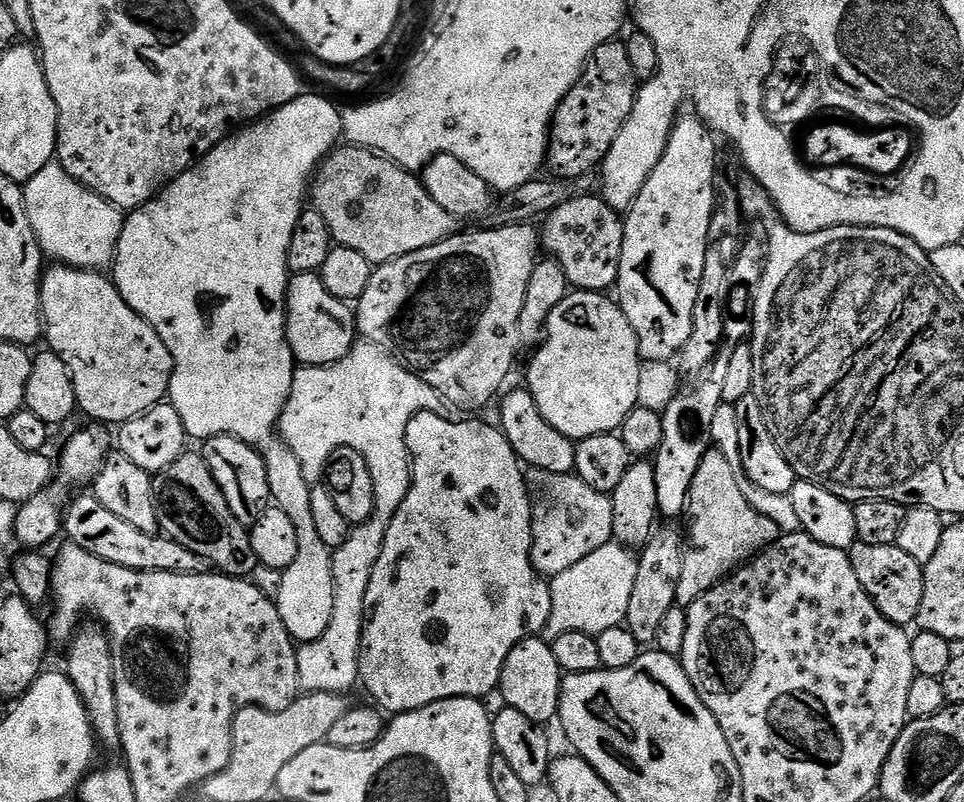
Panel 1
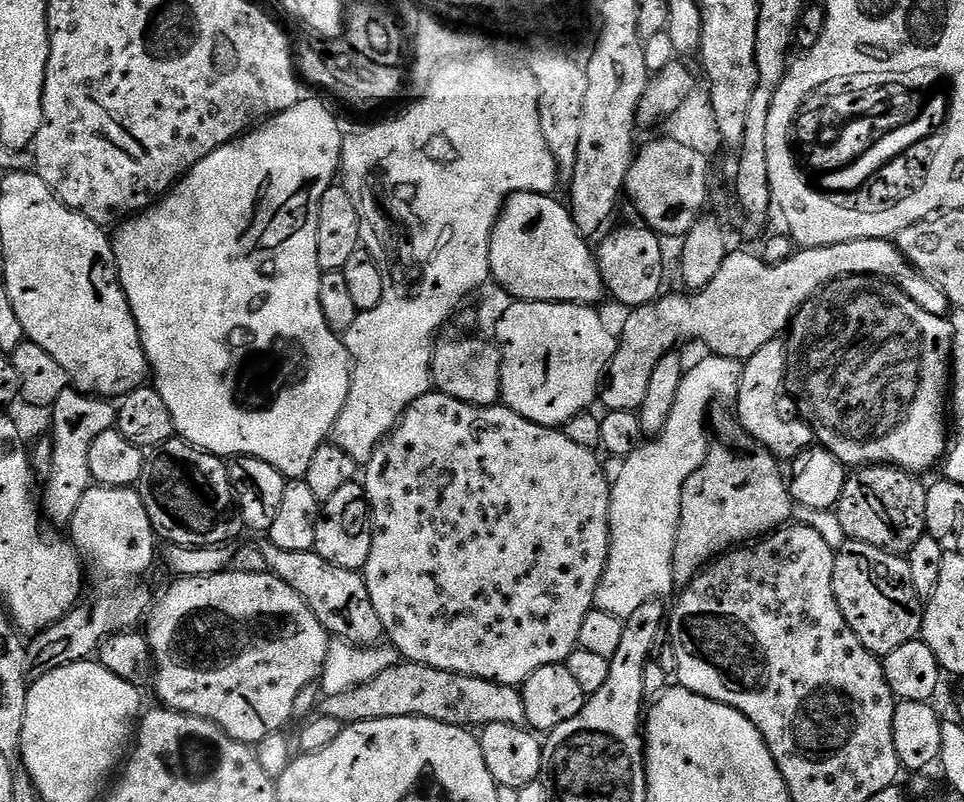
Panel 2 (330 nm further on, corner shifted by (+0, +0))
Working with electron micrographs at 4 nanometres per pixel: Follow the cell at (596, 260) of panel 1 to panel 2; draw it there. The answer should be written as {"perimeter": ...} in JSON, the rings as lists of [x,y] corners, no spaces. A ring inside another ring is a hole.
{"perimeter":[[[647,226],[639,227],[609,231],[603,237],[605,240],[601,242],[600,248],[598,244],[595,249],[596,265],[602,274],[607,295],[613,296],[618,303],[625,304],[625,309],[628,310],[652,304],[665,291],[664,248],[660,245],[661,237]]]}

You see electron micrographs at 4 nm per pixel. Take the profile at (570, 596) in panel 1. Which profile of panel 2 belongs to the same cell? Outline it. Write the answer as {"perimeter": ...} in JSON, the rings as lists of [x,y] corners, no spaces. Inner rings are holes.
{"perimeter":[[[705,355],[705,360],[700,360],[696,365],[689,367],[682,378],[682,386],[678,386],[678,395],[674,398],[674,407],[670,410],[670,418],[666,418],[666,426],[661,432],[651,437],[647,442],[640,445],[638,450],[634,450],[634,454],[624,457],[626,467],[622,469],[622,474],[618,478],[618,482],[611,484],[612,493],[610,494],[610,546],[608,547],[608,561],[606,562],[606,570],[602,574],[602,582],[598,582],[598,590],[596,591],[595,607],[606,614],[614,614],[615,616],[626,618],[630,614],[634,614],[634,610],[638,610],[638,606],[646,606],[646,602],[651,600],[659,600],[668,598],[671,592],[674,592],[676,583],[674,582],[674,542],[678,534],[678,518],[680,517],[680,507],[682,506],[682,486],[686,486],[686,478],[690,478],[690,474],[694,474],[694,470],[698,470],[698,466],[702,466],[702,462],[708,453],[710,443],[710,433],[708,430],[708,414],[713,407],[715,396],[735,397],[736,391],[740,388],[740,379],[744,373],[743,363],[734,358],[726,358],[725,356]]]}

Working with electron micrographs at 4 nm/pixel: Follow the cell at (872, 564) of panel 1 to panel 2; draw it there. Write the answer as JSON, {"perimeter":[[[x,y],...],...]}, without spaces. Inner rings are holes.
{"perimeter":[[[845,539],[843,543],[836,552],[834,562],[834,598],[838,598],[838,610],[842,610],[842,618],[846,618],[858,642],[862,642],[862,646],[866,646],[866,650],[870,650],[873,656],[882,658],[890,654],[890,650],[898,650],[898,646],[920,636],[924,604],[918,590],[914,590],[914,578],[910,578],[910,566],[903,555],[857,540]]]}

